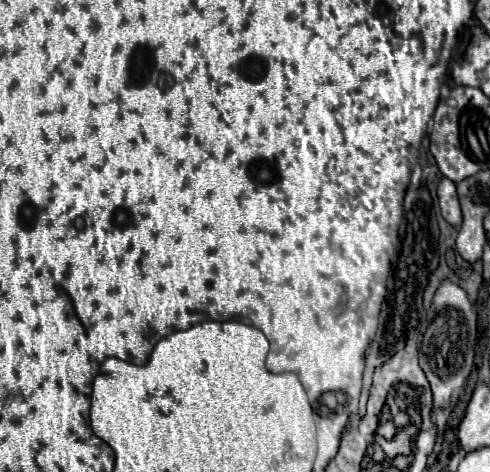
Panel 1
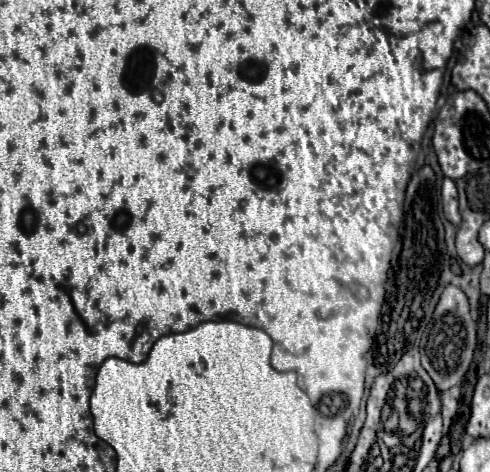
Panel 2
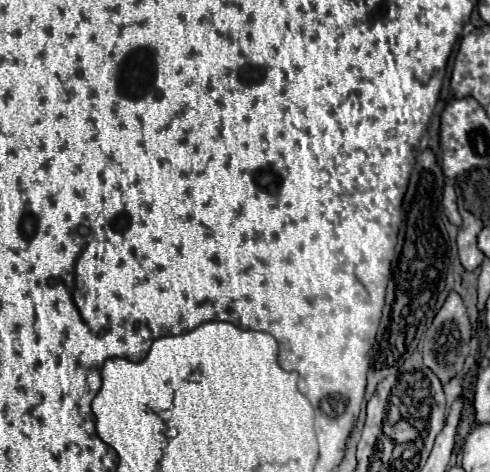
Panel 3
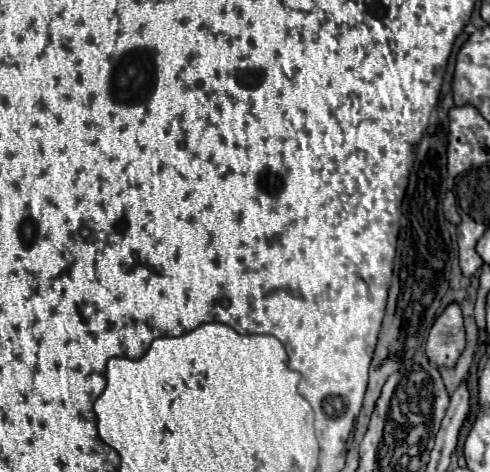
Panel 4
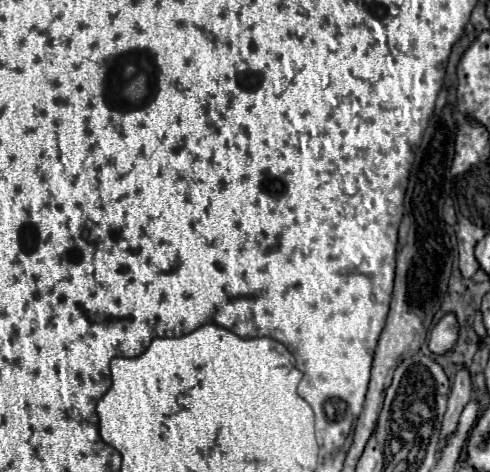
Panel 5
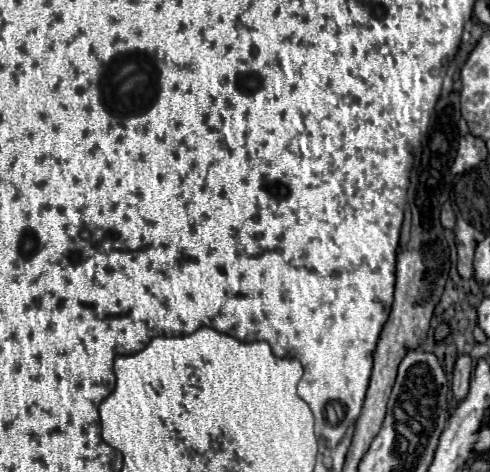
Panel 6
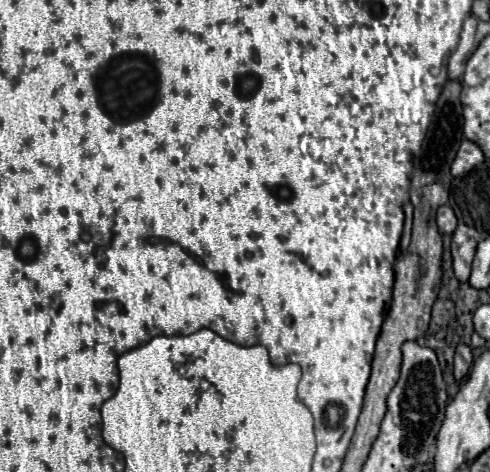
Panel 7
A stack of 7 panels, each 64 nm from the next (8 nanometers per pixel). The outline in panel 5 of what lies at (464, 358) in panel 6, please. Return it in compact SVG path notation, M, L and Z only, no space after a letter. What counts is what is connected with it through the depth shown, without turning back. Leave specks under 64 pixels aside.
M460 368L456 372L456 378L454 378L454 384L452 384L452 390L450 390L450 398L448 398L448 410L444 414L442 434L440 434L440 448L444 446L444 438L456 430L456 420L458 420L464 404L468 404L470 398L472 398L470 374L468 374L466 368Z

